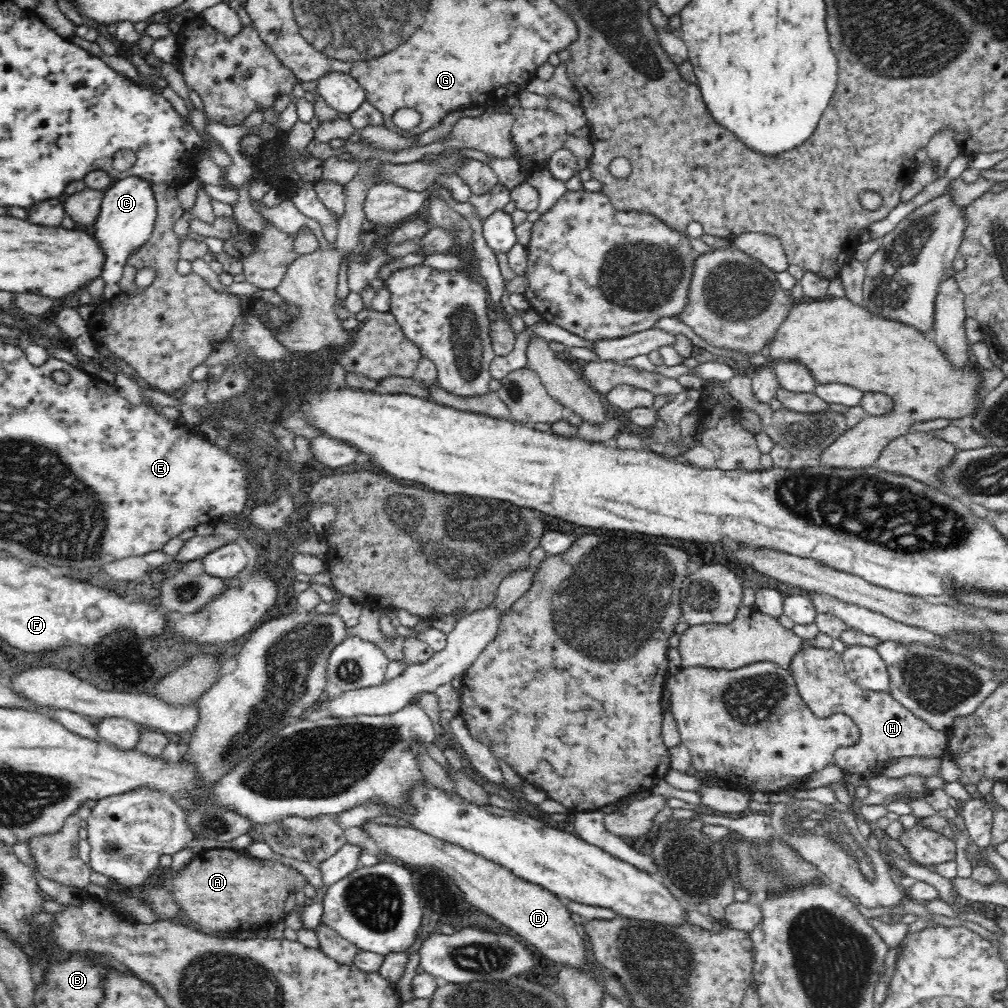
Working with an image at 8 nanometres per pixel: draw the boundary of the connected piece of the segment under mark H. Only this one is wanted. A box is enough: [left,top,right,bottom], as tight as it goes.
[789,642,948,778]

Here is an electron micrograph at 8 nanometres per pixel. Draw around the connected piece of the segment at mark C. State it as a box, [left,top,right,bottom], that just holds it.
[91,177,156,299]

